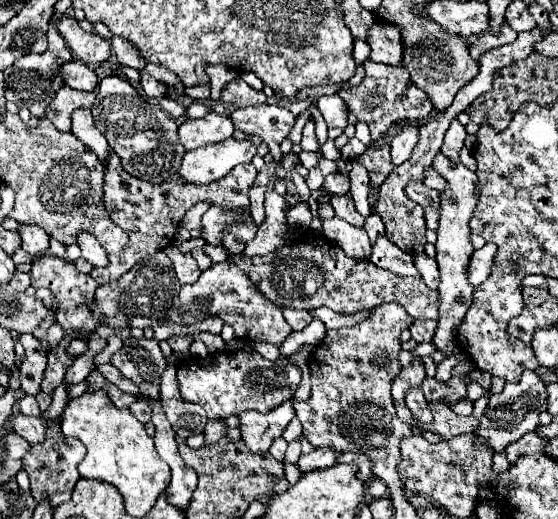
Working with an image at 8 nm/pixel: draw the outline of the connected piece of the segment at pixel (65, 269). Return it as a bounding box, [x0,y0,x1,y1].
[29,254,103,348]

